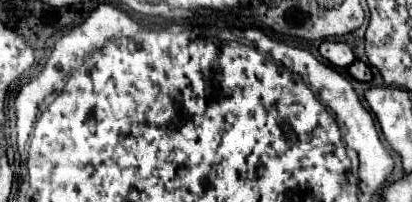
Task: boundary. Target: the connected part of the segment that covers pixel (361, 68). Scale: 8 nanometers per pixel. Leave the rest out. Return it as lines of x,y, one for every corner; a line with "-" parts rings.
354,61
352,67
348,67
348,73
358,79
358,81
370,81
372,79
372,73
370,73
370,67
364,63
364,61

